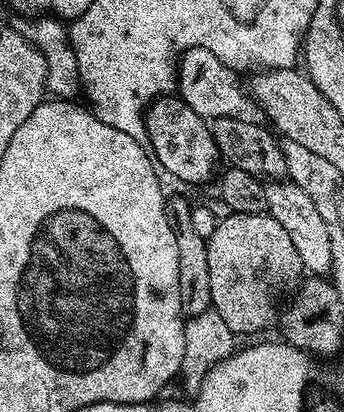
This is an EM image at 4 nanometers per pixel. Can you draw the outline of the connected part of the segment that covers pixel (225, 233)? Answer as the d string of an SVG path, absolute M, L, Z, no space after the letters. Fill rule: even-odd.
M234 212L226 218L219 219L215 226L206 240L211 307L237 336L260 332L277 321L280 312L278 306L282 298L299 289L305 275L302 258L298 258L298 250L294 250L290 234L267 212L258 215Z

